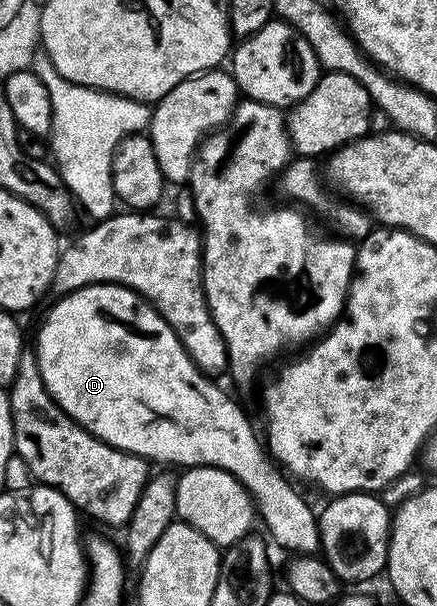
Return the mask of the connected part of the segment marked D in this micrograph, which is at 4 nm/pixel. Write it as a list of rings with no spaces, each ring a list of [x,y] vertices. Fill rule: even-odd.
[[[104,284],[101,286],[86,286],[80,290],[75,290],[71,294],[62,295],[58,299],[59,303],[52,308],[47,314],[47,319],[39,326],[39,331],[35,334],[35,347],[33,353],[39,371],[41,372],[41,380],[45,384],[45,388],[51,394],[59,407],[63,409],[74,422],[80,424],[88,430],[94,438],[99,438],[102,442],[108,442],[109,445],[124,450],[130,454],[135,454],[138,458],[147,459],[148,463],[164,462],[167,466],[179,466],[178,468],[190,468],[193,466],[216,466],[218,470],[229,472],[246,488],[247,493],[251,496],[251,501],[257,511],[258,517],[263,518],[263,522],[267,525],[267,530],[271,533],[270,541],[280,546],[283,550],[292,550],[292,555],[314,555],[320,549],[319,544],[319,519],[316,511],[311,511],[311,506],[290,486],[288,475],[274,461],[273,463],[267,459],[267,454],[263,451],[263,446],[259,443],[259,438],[255,435],[255,430],[251,427],[251,422],[247,419],[247,414],[218,386],[218,381],[212,380],[208,375],[204,374],[195,361],[187,354],[187,349],[183,346],[181,338],[175,335],[175,330],[168,322],[155,311],[154,306],[147,301],[146,298],[136,294],[130,290],[128,286],[113,286]]]

